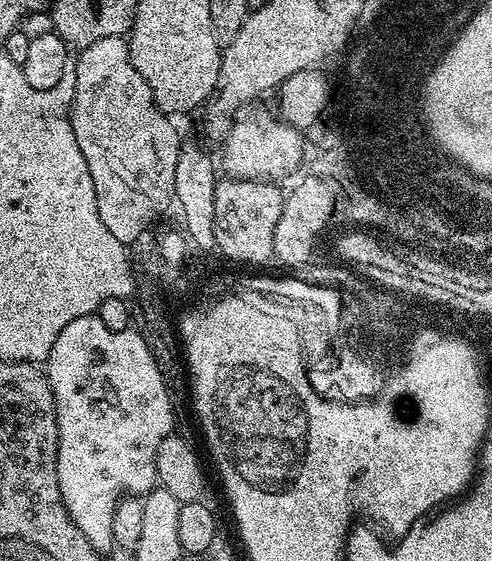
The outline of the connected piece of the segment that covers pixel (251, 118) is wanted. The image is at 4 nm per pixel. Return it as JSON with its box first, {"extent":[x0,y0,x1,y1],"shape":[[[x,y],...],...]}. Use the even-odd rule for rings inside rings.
{"extent":[222,108,304,181],"shape":[[[254,108],[243,111],[226,135],[222,160],[231,177],[239,180],[277,181],[277,176],[286,176],[298,168],[304,156],[304,137],[293,124],[286,123],[273,111]],[[251,111],[251,112],[250,112]],[[274,116],[275,117],[274,117]]]}

